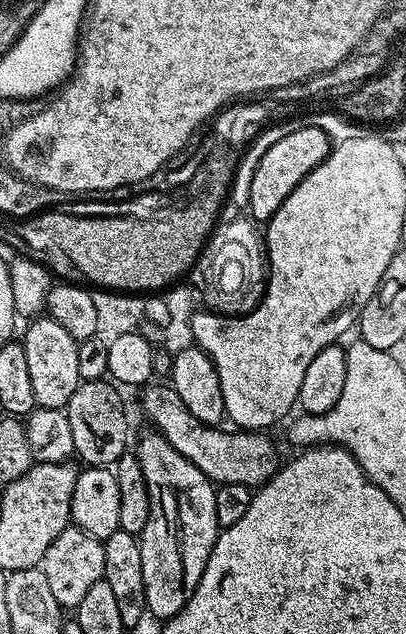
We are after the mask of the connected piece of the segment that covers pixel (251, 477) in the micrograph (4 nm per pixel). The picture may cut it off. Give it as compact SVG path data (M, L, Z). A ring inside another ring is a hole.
M153 382L140 393L141 408L150 420L152 427L162 436L183 458L187 458L203 475L212 480L214 485L247 484L260 486L275 475L279 467L277 448L268 440L268 435L257 430L232 430L224 432L224 427L210 426L199 422L183 406L179 394L165 382Z

